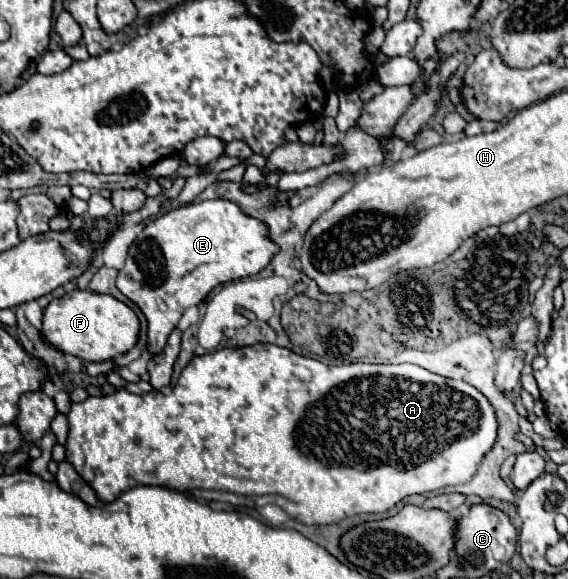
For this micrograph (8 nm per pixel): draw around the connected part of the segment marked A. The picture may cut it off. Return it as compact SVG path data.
M256 342L254 346L236 346L236 348L222 348L204 356L194 356L190 364L182 370L178 384L172 388L170 394L162 394L152 390L148 394L136 396L128 390L116 390L110 396L90 396L84 402L72 404L68 412L68 442L66 442L66 460L74 466L74 470L88 482L88 486L96 492L102 502L116 500L122 492L134 486L162 486L178 492L186 492L192 488L204 490L230 490L234 494L282 494L290 498L290 502L298 502L298 506L310 506L310 510L302 510L304 524L332 524L346 516L354 514L378 514L394 508L400 500L410 494L424 494L452 484L464 484L474 474L486 452L496 442L496 414L484 394L480 394L474 386L438 376L428 372L416 364L342 364L342 366L326 366L320 360L300 356L288 348Z

